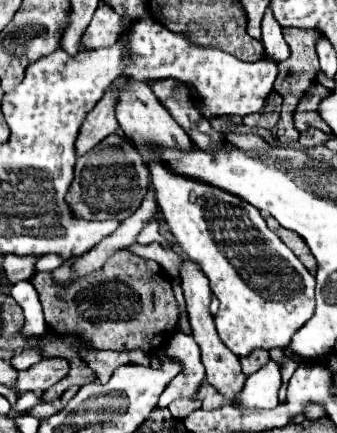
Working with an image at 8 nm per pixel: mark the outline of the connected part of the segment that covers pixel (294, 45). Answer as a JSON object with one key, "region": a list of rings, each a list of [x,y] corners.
{"region":[[[282,29],[284,39],[290,47],[290,57],[286,61],[278,63],[278,83],[280,87],[276,91],[284,91],[286,87],[310,87],[316,73],[318,73],[318,57],[316,57],[316,39],[320,37],[318,31],[314,29]]]}

